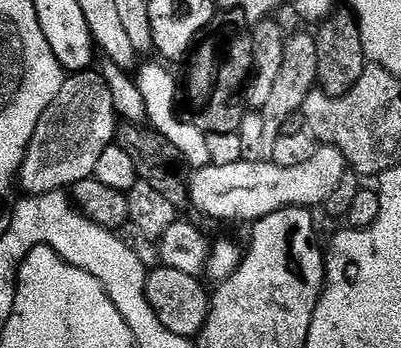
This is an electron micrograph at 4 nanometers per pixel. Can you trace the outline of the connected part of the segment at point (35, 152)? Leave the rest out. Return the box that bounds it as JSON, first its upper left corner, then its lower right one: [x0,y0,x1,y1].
[19,71,118,194]

